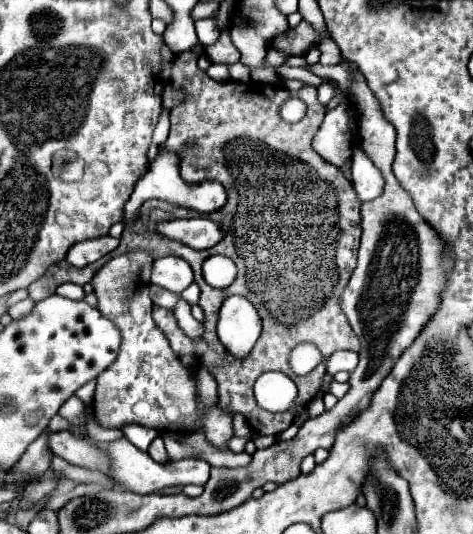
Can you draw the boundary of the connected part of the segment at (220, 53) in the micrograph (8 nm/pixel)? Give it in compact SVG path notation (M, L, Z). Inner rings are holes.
M224 28L218 42L206 48L206 56L212 62L222 62L222 64L234 64L240 60L240 52L236 50L236 46L230 40L230 28Z

